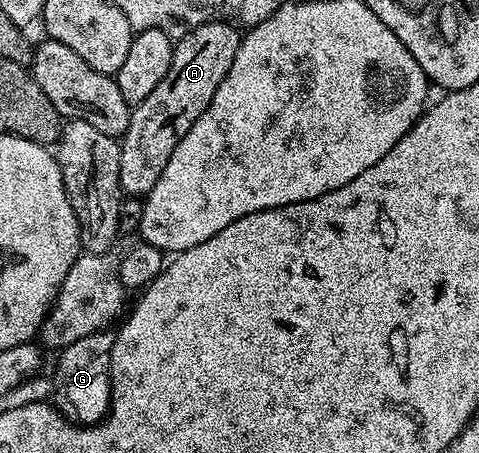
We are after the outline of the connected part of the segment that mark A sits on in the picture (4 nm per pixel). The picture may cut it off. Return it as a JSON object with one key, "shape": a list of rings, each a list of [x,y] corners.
{"shape":[[[225,20],[205,22],[184,37],[177,39],[172,64],[168,68],[164,80],[160,80],[160,84],[156,84],[156,88],[152,88],[152,92],[148,92],[148,96],[144,96],[144,100],[131,109],[130,123],[126,133],[120,139],[122,148],[120,152],[120,184],[127,195],[145,196],[150,193],[156,180],[160,180],[160,172],[164,172],[164,164],[168,164],[172,152],[176,152],[176,144],[180,144],[180,140],[184,140],[188,128],[192,128],[192,124],[196,124],[196,120],[200,120],[204,108],[208,108],[208,104],[212,104],[212,96],[216,96],[216,88],[220,88],[220,80],[224,80],[224,76],[228,76],[228,68],[232,68],[232,60],[241,43],[242,34],[239,27],[235,23]]]}

